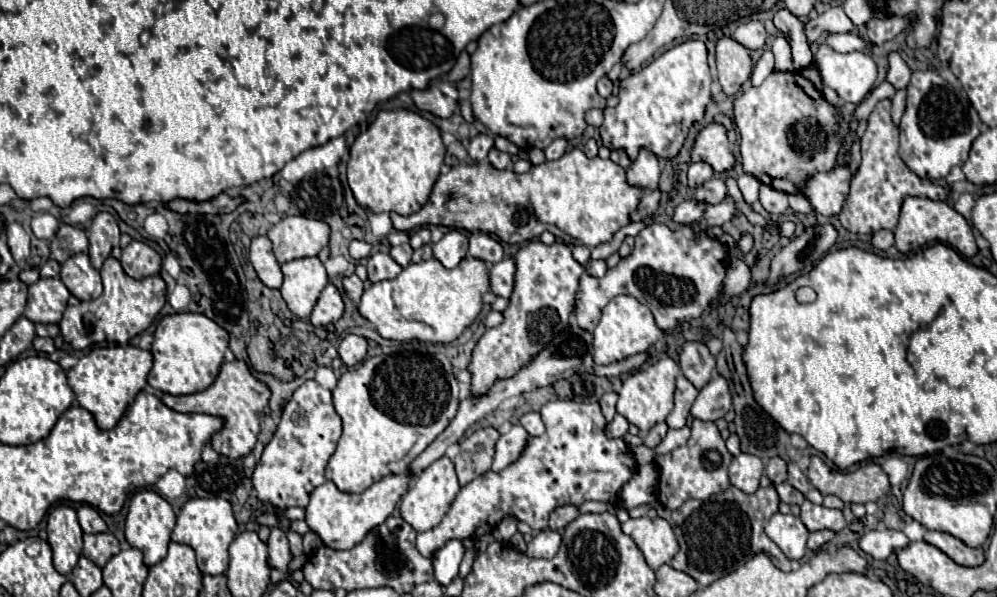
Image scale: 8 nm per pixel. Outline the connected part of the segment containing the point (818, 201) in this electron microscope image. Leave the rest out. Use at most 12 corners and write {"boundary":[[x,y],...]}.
{"boundary":[[851,171],[811,177],[803,195],[817,213],[843,211]]}

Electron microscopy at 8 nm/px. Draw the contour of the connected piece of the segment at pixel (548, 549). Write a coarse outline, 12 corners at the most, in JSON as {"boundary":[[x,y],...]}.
{"boundary":[[553,529],[533,535],[525,553],[551,559],[561,547],[561,535]]}

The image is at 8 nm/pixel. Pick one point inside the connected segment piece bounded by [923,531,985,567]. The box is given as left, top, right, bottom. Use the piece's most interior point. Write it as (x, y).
(960, 553)

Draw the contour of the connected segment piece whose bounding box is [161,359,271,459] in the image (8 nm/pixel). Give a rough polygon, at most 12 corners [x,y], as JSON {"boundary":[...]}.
{"boundary":[[247,363],[221,365],[209,389],[161,401],[179,413],[225,419],[219,455],[251,453],[269,389]]}

